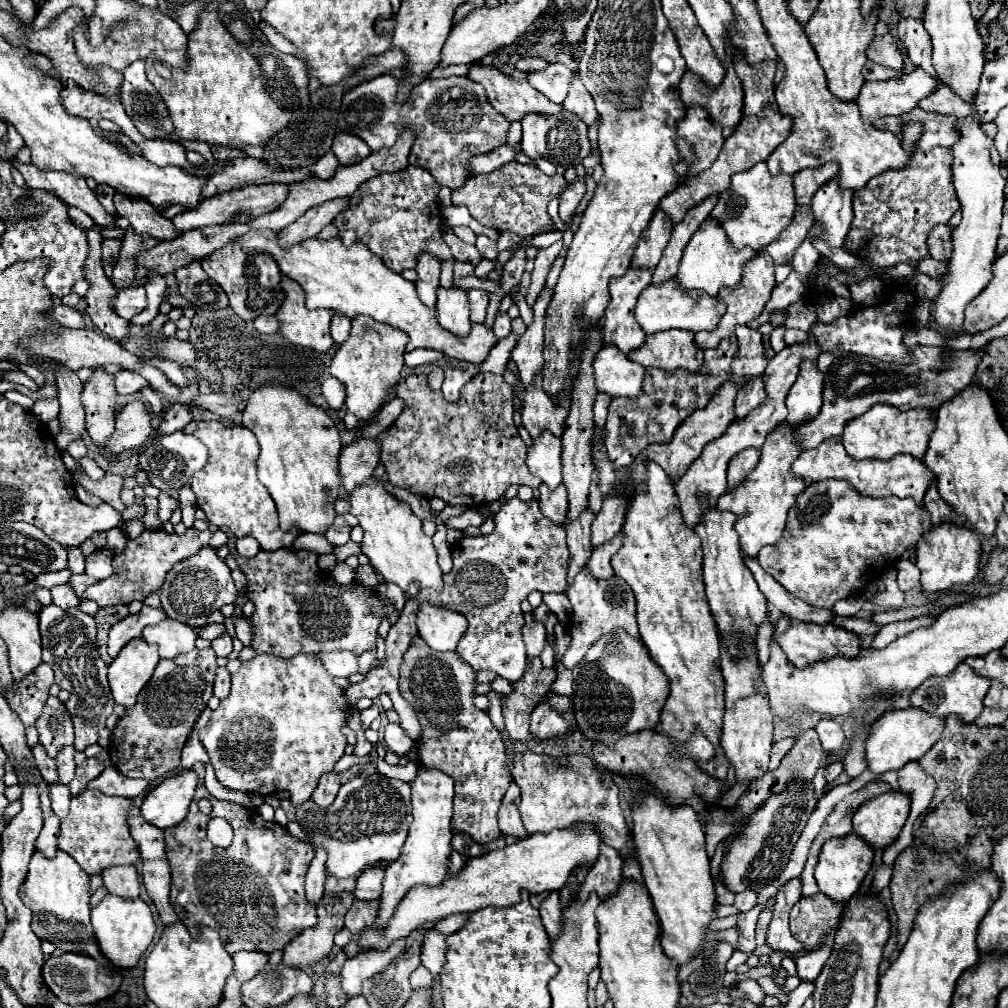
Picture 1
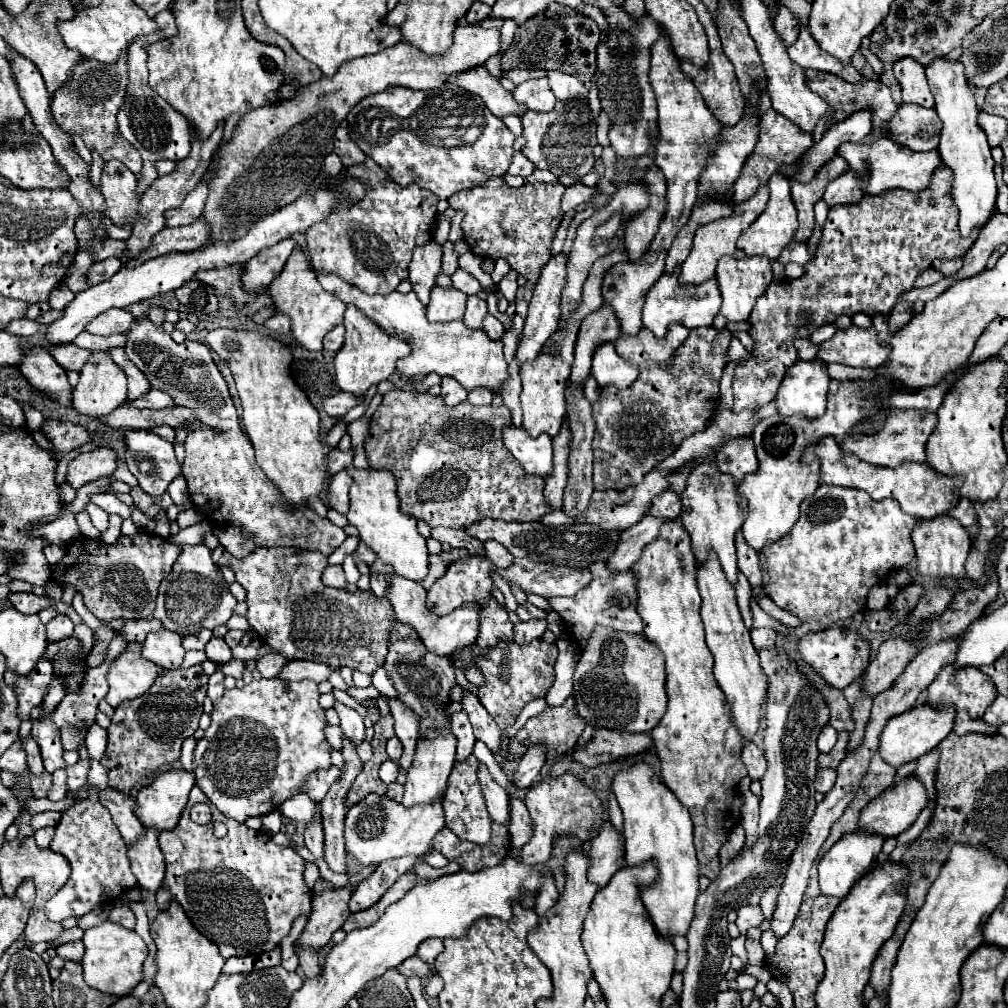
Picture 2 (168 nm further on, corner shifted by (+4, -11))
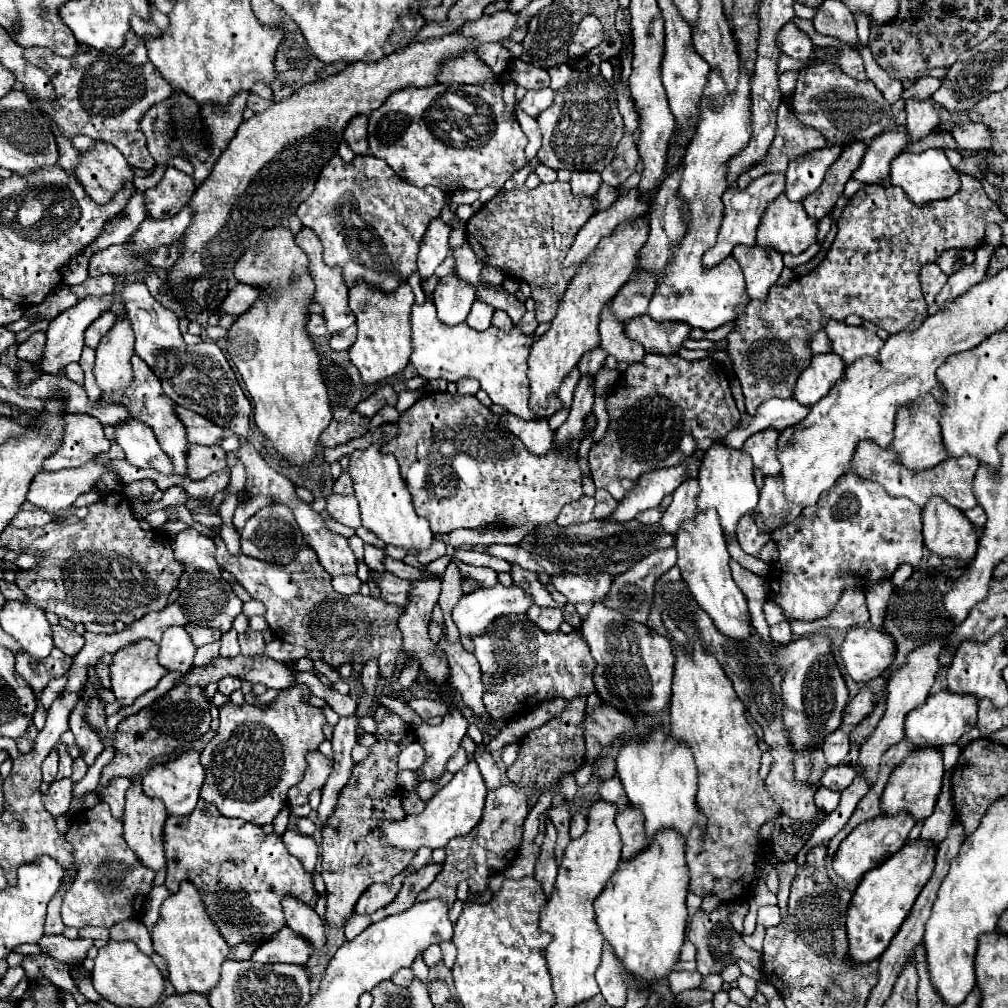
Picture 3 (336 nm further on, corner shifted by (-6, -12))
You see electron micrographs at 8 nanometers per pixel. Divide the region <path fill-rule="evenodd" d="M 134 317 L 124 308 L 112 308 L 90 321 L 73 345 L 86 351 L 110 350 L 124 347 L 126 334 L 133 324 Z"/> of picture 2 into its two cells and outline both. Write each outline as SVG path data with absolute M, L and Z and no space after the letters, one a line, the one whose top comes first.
M112 308L112 310L105 311L90 321L84 331L98 336L127 334L135 318L124 308Z
M82 331L73 341L73 345L86 351L110 350L115 347L124 347L126 334L113 334L110 336L91 335L88 331Z

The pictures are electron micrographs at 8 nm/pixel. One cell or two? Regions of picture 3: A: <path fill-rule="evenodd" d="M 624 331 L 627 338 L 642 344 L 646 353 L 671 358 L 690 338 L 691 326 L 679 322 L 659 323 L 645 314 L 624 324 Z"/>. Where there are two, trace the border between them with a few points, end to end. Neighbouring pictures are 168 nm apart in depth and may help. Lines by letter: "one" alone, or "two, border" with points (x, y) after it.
A: one

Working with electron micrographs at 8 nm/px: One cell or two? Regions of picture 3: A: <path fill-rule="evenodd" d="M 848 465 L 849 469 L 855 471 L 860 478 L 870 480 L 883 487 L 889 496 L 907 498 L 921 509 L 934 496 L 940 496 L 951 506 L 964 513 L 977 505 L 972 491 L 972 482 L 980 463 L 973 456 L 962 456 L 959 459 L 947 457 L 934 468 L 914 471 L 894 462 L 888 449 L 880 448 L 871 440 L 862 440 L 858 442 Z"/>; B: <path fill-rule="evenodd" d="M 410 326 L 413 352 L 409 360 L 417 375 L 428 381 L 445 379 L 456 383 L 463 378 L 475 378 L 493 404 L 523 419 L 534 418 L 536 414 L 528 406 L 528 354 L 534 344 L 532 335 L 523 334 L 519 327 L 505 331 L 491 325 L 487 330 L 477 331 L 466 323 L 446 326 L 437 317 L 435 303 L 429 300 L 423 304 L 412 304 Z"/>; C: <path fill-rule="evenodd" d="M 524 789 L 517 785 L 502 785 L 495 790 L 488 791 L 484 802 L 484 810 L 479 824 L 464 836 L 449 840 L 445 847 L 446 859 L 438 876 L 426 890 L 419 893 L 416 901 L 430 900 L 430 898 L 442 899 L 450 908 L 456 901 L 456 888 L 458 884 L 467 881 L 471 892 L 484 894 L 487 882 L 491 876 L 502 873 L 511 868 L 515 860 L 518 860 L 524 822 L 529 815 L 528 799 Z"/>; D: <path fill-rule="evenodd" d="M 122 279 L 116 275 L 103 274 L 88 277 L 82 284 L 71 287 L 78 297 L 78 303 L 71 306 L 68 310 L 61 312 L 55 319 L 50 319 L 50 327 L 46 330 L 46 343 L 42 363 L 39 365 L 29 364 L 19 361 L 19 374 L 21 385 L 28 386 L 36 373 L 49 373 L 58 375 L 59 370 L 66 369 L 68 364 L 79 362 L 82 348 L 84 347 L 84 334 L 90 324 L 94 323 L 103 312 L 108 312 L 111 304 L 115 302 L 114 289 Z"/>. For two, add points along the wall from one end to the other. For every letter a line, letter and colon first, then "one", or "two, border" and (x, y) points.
A: one
B: one
C: one
D: two, border (113, 293), (89, 294), (78, 301)

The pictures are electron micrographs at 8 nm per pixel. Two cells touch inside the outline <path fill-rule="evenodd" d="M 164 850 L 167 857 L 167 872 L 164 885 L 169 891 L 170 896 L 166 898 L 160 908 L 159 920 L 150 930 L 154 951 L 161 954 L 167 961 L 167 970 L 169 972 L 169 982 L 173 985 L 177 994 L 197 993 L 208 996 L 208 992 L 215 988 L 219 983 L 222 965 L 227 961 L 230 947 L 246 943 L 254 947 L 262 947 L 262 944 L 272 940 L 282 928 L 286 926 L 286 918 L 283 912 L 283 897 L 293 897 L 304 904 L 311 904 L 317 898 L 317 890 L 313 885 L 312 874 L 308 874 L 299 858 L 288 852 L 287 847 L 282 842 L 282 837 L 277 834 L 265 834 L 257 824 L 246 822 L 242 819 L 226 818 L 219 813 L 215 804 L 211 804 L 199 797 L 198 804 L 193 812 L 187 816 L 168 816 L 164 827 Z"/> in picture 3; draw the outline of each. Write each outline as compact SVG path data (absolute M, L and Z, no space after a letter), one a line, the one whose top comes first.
M199 797L193 812L187 816L168 816L164 827L164 850L167 857L167 872L164 885L169 894L175 894L183 881L195 886L209 918L219 929L228 947L246 943L254 947L272 940L286 926L283 912L283 897L293 897L304 904L317 898L312 874L308 874L299 858L288 852L277 834L265 834L257 824L242 819L226 818L219 813L215 804Z
M183 881L177 893L166 898L160 908L159 920L150 933L154 951L167 961L168 979L175 992L208 996L208 992L219 983L222 965L228 959L230 947L209 918L201 896L191 882Z

